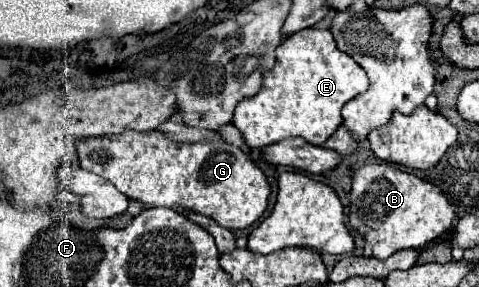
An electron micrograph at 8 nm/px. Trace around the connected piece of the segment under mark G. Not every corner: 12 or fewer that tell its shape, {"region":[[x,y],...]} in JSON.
{"region":[[125,130],[77,142],[129,200],[243,230],[265,174],[237,146]]}

